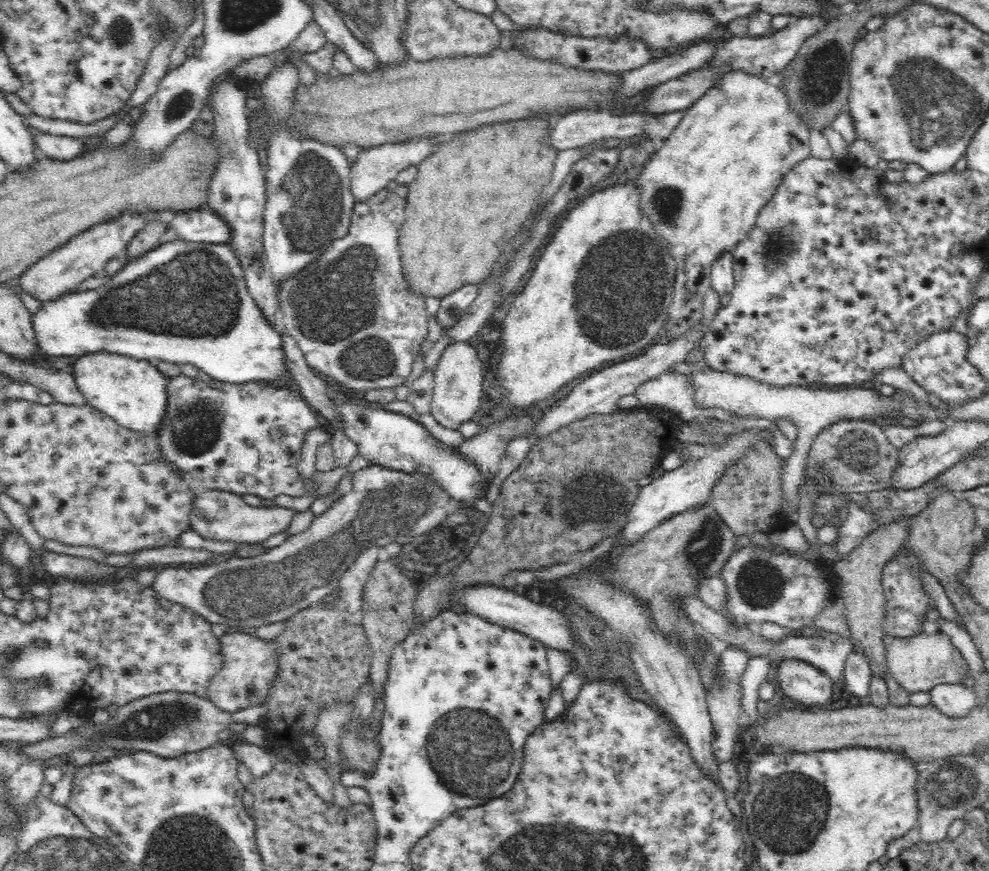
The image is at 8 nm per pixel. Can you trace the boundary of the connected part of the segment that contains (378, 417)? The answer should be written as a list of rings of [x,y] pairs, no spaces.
[[[337,402],[338,409],[344,417],[344,430],[348,437],[354,439],[359,446],[359,454],[372,463],[384,464],[388,468],[405,469],[414,472],[415,469],[436,473],[436,477],[456,497],[472,497],[479,490],[478,469],[466,464],[460,458],[447,452],[438,451],[438,440],[416,420],[402,414],[368,407],[354,407],[350,403]]]

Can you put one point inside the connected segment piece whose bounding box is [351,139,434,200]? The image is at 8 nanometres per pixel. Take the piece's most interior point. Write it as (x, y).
(375, 167)

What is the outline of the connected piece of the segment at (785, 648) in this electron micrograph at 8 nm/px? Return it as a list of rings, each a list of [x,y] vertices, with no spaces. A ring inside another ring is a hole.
[[[818,635],[788,637],[782,644],[774,647],[769,654],[774,662],[787,657],[801,657],[821,668],[831,679],[842,679],[842,668],[847,655],[852,652],[850,643],[832,635],[831,640],[819,638]]]

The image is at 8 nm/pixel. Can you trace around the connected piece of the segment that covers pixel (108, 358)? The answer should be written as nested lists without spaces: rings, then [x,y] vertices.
[[[102,348],[77,355],[73,375],[86,405],[104,412],[126,428],[154,435],[156,426],[164,415],[167,397],[166,378],[152,360]]]

